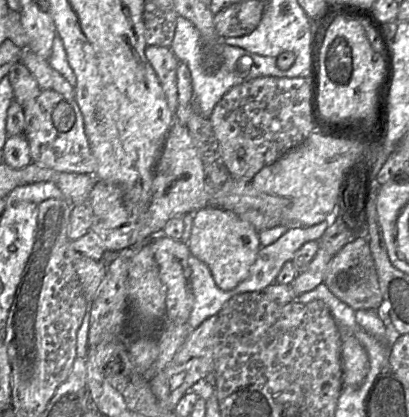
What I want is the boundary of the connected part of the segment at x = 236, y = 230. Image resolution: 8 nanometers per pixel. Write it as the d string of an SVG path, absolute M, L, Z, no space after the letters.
M212 207L195 213L191 235L186 244L191 256L209 267L215 283L223 291L234 289L248 278L261 248L259 232L249 222L230 211Z

